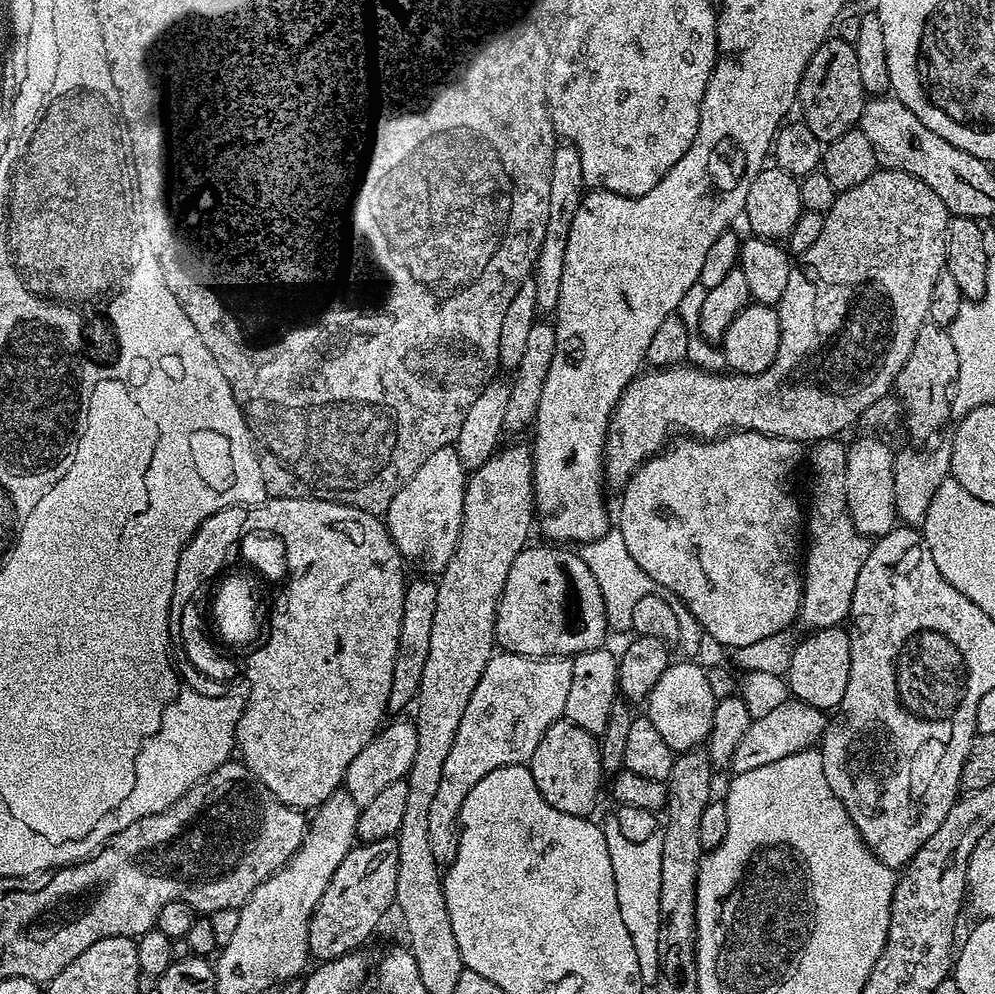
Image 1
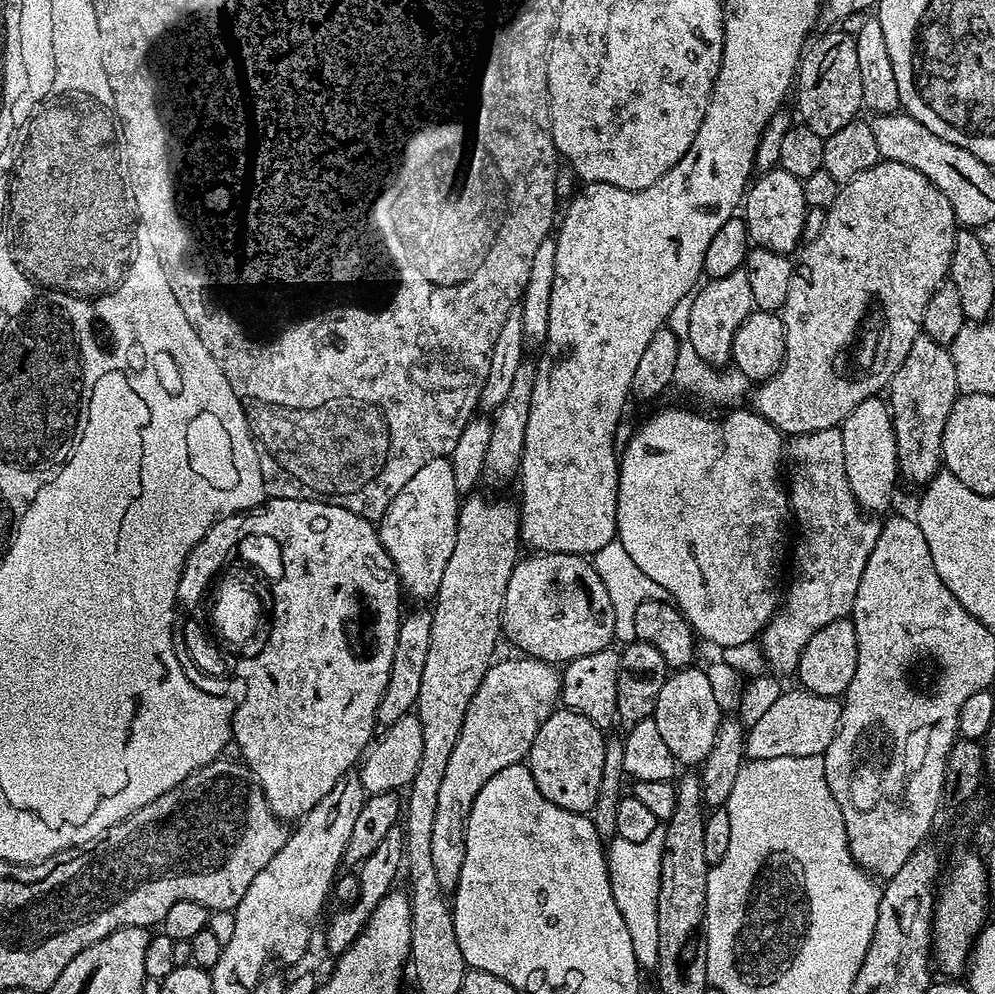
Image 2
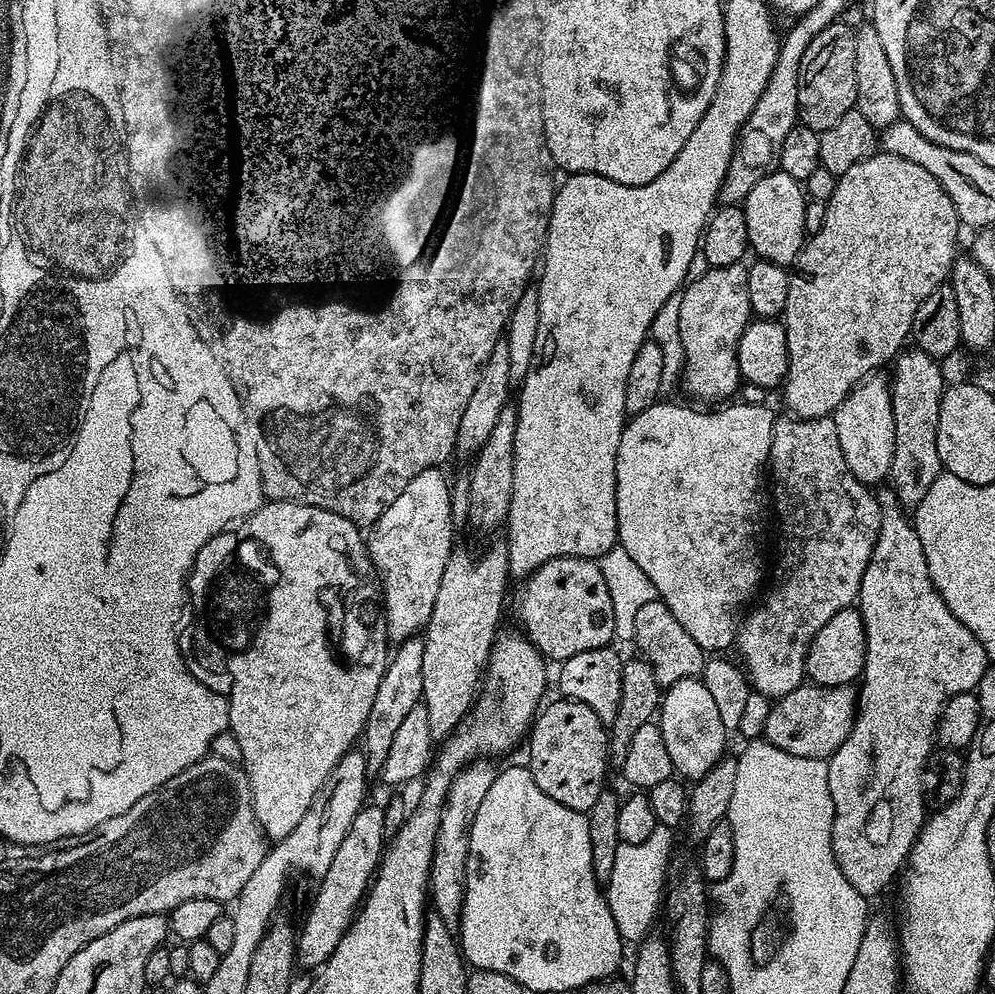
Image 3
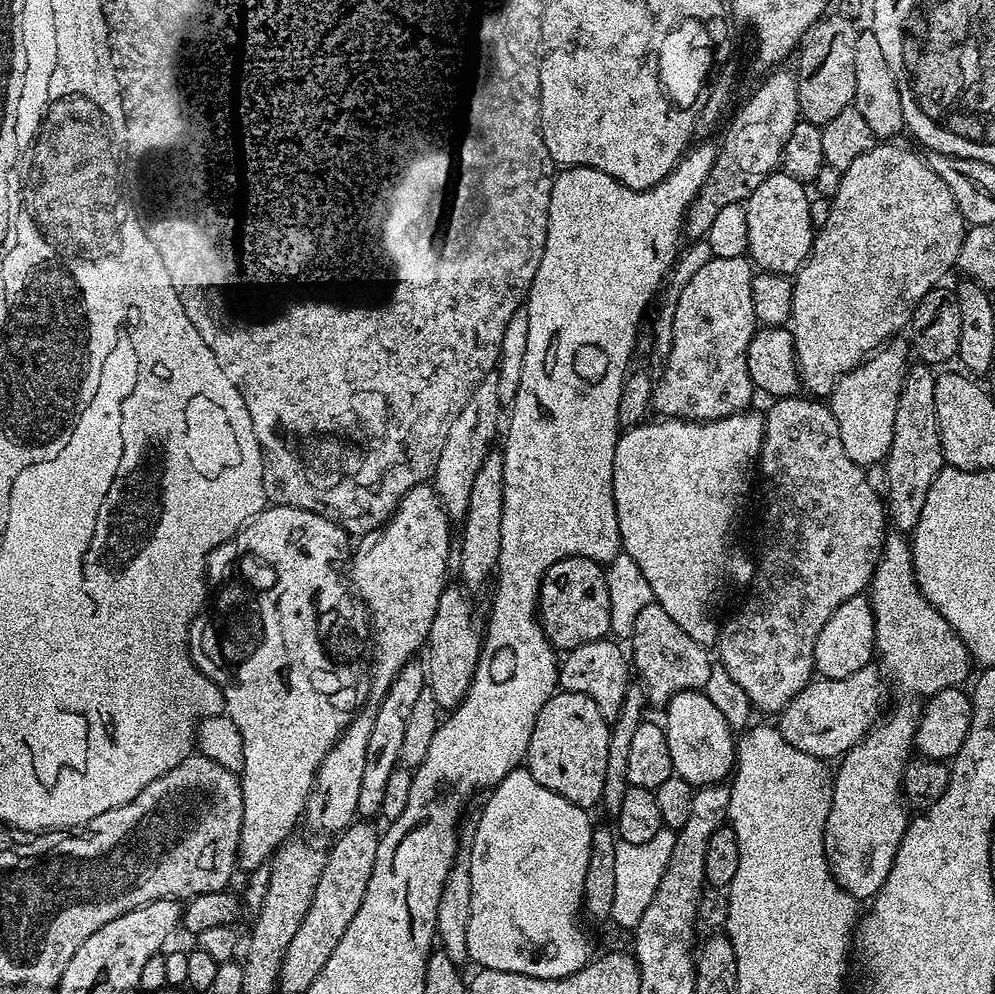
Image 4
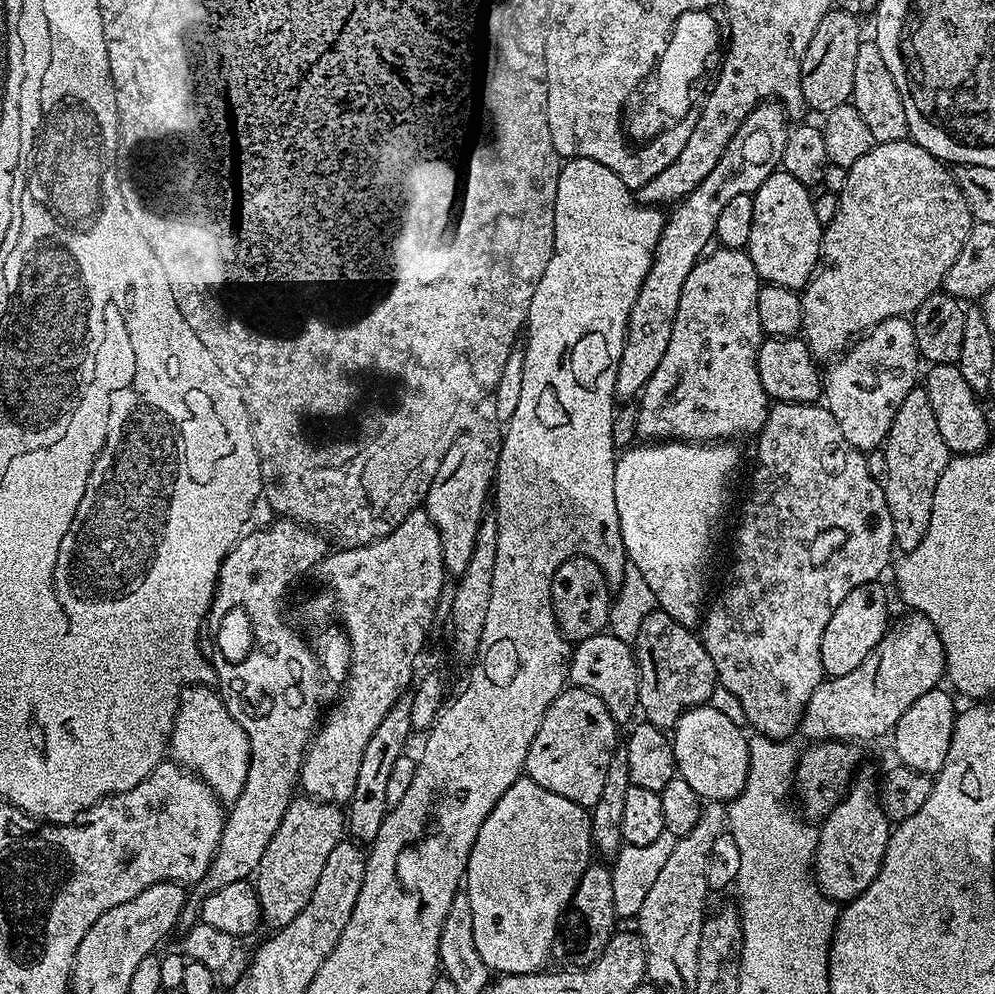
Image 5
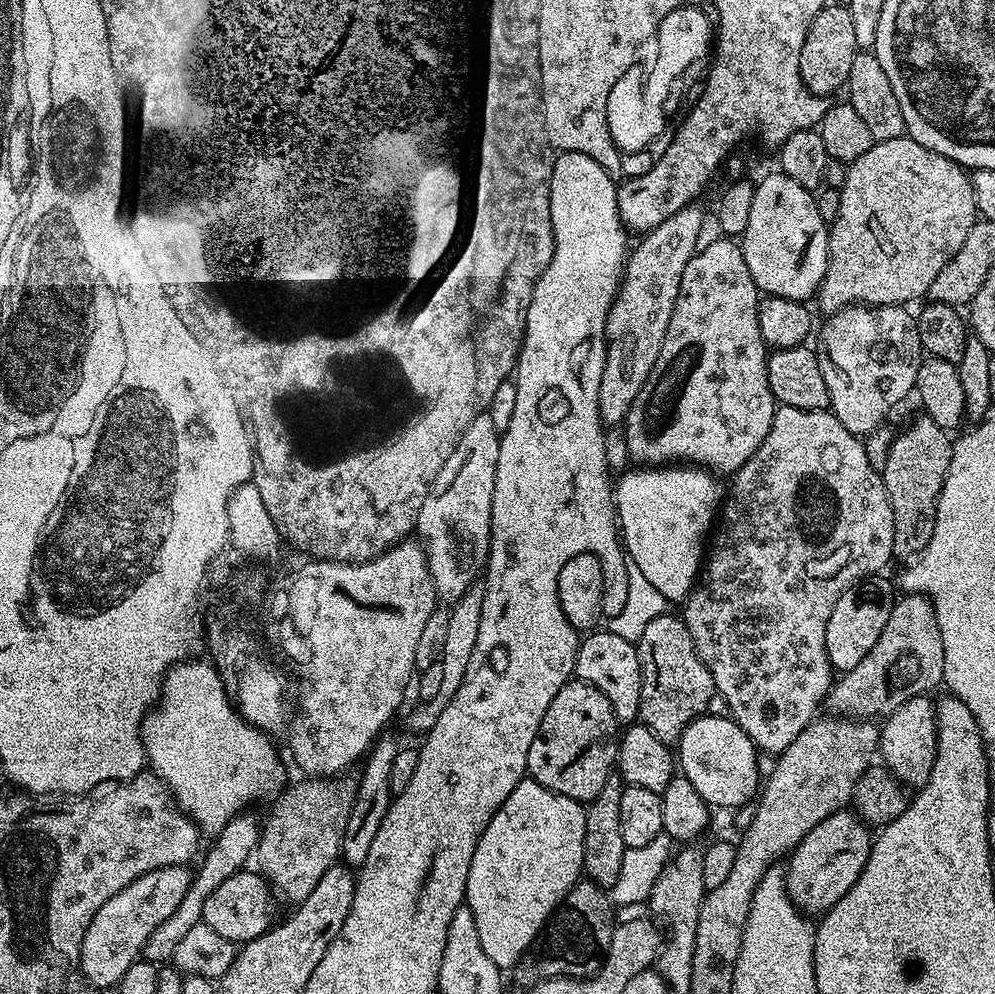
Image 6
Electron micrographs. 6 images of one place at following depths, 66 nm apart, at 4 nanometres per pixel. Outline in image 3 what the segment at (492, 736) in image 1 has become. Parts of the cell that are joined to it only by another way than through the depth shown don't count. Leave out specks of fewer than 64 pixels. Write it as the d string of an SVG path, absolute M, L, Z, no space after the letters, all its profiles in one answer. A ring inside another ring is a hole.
M484 758L477 759L467 768L461 768L454 778L446 802L440 807L438 834L432 846L432 872L428 875L430 902L436 906L435 915L440 916L442 922L453 930L460 927L464 905L466 862L470 858L470 830L474 826L474 814L478 814L478 806L482 806L482 798L486 798L486 790L490 790L498 771L497 765L487 762Z

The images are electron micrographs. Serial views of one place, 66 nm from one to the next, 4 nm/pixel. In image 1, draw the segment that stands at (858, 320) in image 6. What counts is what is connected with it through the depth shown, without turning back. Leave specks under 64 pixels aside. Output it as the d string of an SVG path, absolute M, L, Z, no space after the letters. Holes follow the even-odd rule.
M860 436L847 445L847 450L846 502L850 518L863 536L882 537L898 524L894 506L894 448L876 436Z

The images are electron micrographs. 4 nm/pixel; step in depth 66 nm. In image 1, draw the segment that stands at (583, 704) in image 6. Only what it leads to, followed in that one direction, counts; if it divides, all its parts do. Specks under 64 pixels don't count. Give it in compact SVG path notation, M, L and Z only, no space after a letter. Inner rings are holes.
M563 718L555 720L542 734L542 742L538 742L538 750L534 750L530 761L534 786L554 806L554 810L562 810L562 814L588 816L600 796L600 742L591 736L582 726L574 726L574 722Z

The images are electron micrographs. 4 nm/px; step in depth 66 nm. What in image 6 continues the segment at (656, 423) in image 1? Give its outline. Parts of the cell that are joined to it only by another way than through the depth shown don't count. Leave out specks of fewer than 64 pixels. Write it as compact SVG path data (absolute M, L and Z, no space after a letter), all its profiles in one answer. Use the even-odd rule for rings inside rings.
M907 134L873 142L862 158L848 165L846 182L838 191L838 218L830 224L828 269L818 293L824 314L852 305L904 306L909 303L907 300L927 297L930 282L934 282L938 270L958 254L978 219L971 175L961 165L922 146Z

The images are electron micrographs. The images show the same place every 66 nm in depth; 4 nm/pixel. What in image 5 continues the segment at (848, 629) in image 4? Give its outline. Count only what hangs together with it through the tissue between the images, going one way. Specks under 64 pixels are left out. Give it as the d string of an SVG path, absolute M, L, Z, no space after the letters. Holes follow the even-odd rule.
M873 582L854 586L842 602L834 610L834 618L826 622L826 634L822 634L822 666L825 677L850 674L857 666L862 666L862 658L878 646L884 633L890 627L888 620L888 592L883 588L883 583Z

